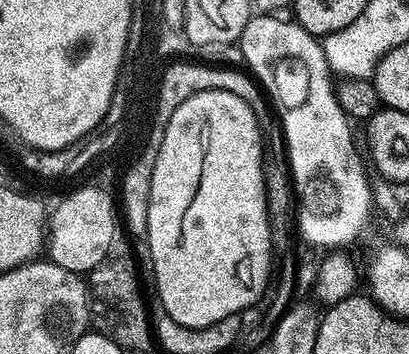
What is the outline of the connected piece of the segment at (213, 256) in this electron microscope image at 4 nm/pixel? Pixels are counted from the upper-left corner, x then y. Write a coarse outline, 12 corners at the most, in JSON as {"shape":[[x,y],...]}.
{"shape":[[198,92],[150,180],[155,297],[186,329],[272,271],[246,100]]}

